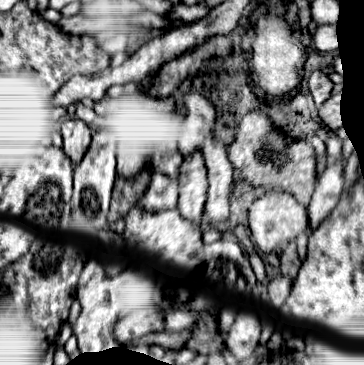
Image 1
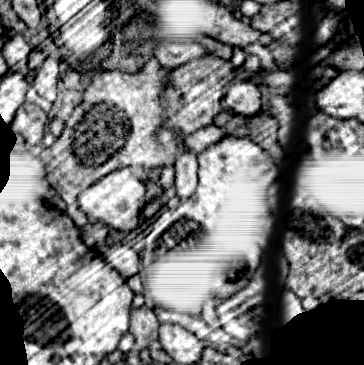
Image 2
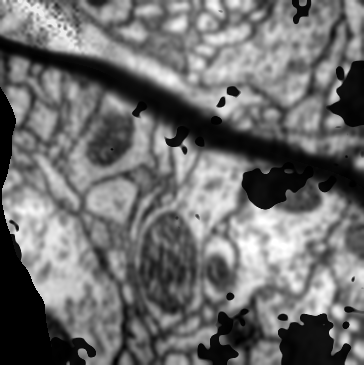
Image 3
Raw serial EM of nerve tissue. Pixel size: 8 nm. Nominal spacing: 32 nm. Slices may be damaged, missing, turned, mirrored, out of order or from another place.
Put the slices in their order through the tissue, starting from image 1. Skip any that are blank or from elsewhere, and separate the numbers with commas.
1, 3, 2

